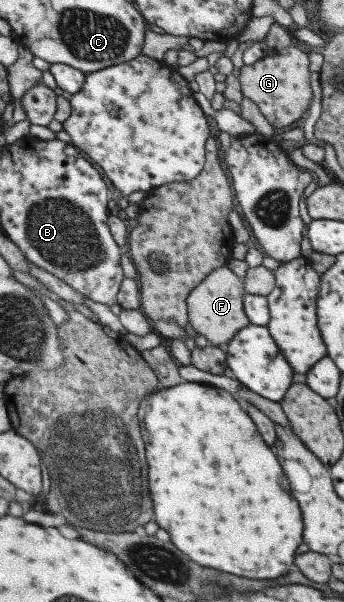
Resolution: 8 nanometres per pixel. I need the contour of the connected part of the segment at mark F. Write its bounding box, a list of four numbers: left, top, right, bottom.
[186,265,250,345]

